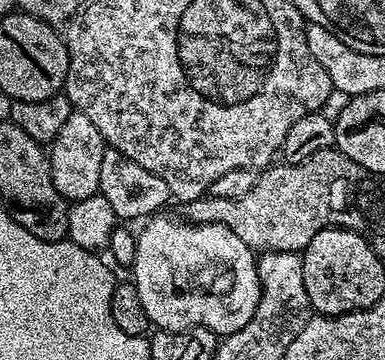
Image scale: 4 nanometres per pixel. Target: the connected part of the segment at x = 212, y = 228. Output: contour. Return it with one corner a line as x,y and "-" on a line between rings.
161,215
151,217
143,225
144,229
139,229
136,245
138,246
138,254
134,254
134,262
130,269
131,283
136,285
138,290
138,299
142,301
142,310
146,310
146,318
149,325
153,329
162,332
177,332
178,330
190,330
191,328
205,328
216,333
217,337
223,338
234,334
238,330
242,330
242,326
246,326
246,322
250,322
250,318
254,318
254,310
258,310
258,302
260,301
260,279
258,278
258,270
256,262
257,253
253,249
246,246
246,242
242,242
242,238
238,238
238,234
234,234
234,230
226,230
226,226
221,224
195,224
191,225
187,222
178,220
176,222
172,218
162,218

